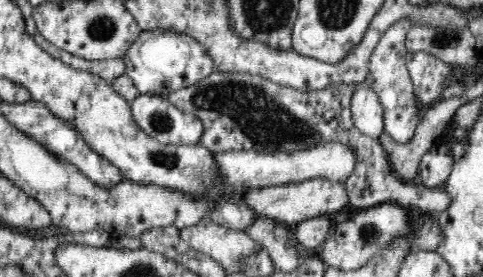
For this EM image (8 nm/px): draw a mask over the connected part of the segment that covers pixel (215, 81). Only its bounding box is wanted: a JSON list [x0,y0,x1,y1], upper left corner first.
[165,71,451,212]

